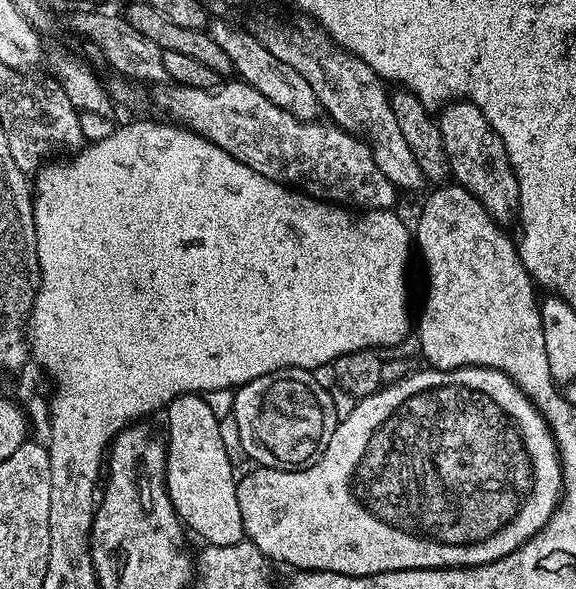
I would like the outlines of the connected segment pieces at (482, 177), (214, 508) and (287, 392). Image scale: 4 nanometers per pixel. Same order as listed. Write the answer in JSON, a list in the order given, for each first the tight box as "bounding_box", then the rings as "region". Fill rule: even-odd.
[{"bounding_box":[438,98,520,226],"region":[[[457,98],[439,109],[438,123],[446,146],[451,179],[477,196],[497,224],[504,226],[507,220],[515,221],[520,207],[518,178],[506,154],[506,146],[494,126],[490,126],[486,114],[482,114],[471,100]]]},{"bounding_box":[164,393,246,546],"region":[[[188,393],[171,401],[164,415],[168,420],[166,431],[167,466],[164,482],[167,494],[175,512],[180,516],[181,523],[192,533],[200,536],[207,545],[234,546],[245,539],[246,525],[242,522],[240,509],[240,490],[238,472],[232,469],[232,456],[228,453],[228,444],[224,441],[224,432],[220,429],[217,410],[209,409],[203,395]]]},{"bounding_box":[232,368,338,472],"region":[[[283,368],[262,378],[254,378],[254,382],[246,382],[241,388],[235,389],[232,420],[236,423],[240,448],[253,460],[253,465],[293,472],[299,468],[309,468],[326,450],[338,423],[336,400],[312,376],[315,375],[307,368]]]}]

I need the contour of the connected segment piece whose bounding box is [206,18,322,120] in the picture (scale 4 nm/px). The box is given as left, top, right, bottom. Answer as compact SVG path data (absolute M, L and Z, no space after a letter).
M216 18L209 23L206 31L230 57L233 73L245 84L254 86L254 90L258 90L258 94L270 98L270 102L274 102L274 106L282 106L299 120L316 120L321 115L322 109L318 98L314 98L314 90L310 90L310 82L306 82L306 78L302 78L302 74L298 74L298 70L286 66L286 62L274 58L274 54L270 54L270 50L266 50L266 46L262 46L260 39L249 29L247 32L244 28L235 28L234 25L227 24L224 18Z

